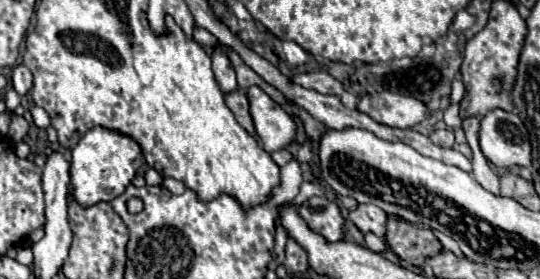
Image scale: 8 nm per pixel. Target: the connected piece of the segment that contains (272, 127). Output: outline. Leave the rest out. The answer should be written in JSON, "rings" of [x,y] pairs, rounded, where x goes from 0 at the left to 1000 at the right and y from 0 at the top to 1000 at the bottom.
{"rings":[[[463,308],[456,323],[463,366],[463,416],[474,459],[474,487],[493,545],[530,530],[548,480],[544,430],[511,373],[481,308]]]}

